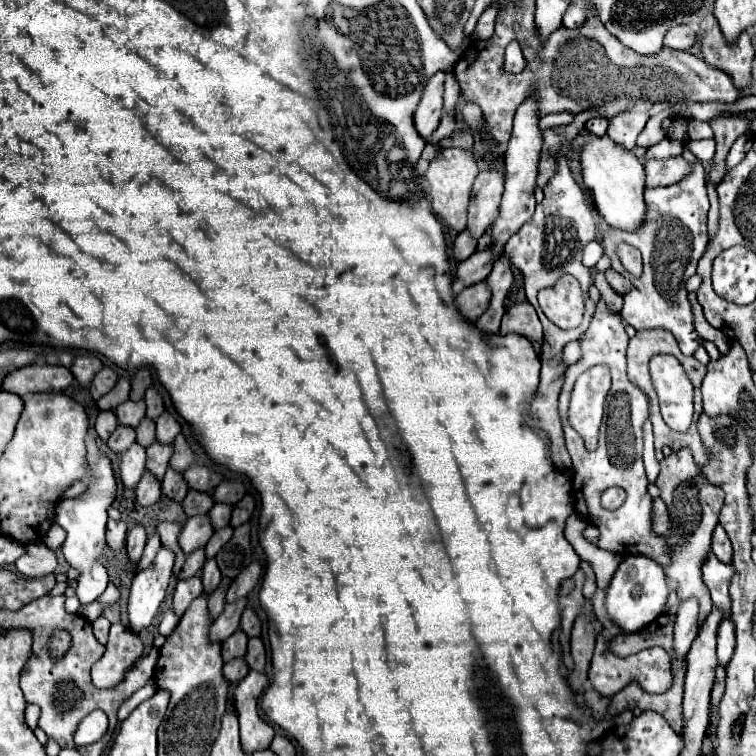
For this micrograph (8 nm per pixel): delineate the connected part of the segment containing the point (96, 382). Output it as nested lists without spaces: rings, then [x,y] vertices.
[[[103,367],[103,369],[95,375],[95,379],[93,379],[93,383],[91,383],[91,395],[93,395],[93,399],[99,399],[99,397],[103,397],[105,393],[109,393],[115,383],[117,383],[117,373],[115,373],[111,367]]]

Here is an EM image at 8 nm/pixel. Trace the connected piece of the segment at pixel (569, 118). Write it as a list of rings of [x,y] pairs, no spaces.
[[[553,113],[553,115],[545,115],[545,117],[539,121],[539,127],[541,127],[541,129],[561,127],[561,125],[573,123],[573,119],[575,119],[573,113]]]

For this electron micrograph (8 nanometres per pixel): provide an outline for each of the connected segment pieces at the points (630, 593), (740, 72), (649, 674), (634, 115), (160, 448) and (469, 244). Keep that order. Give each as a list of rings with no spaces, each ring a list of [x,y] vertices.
[[[631,555],[621,561],[621,565],[617,567],[607,587],[605,611],[623,633],[635,633],[647,627],[651,621],[655,621],[655,617],[663,613],[667,595],[669,595],[669,589],[667,589],[665,573],[661,565],[645,555]]]
[[[715,23],[711,31],[703,33],[701,55],[709,65],[729,73],[737,89],[751,85],[751,63],[755,59],[755,49],[747,31],[743,31],[733,43],[727,43],[719,25]]]
[[[599,637],[597,645],[595,645],[591,669],[589,669],[589,681],[599,695],[613,697],[629,683],[637,683],[647,693],[663,693],[665,689],[671,687],[671,679],[673,679],[671,677],[671,659],[661,647],[651,647],[639,655],[631,655],[631,657],[621,659],[621,657],[613,657],[609,653],[609,645],[603,641],[603,637]]]
[[[629,109],[623,113],[617,113],[607,129],[607,135],[625,145],[627,149],[635,147],[635,139],[639,137],[639,133],[643,131],[643,125],[647,123],[649,117],[649,109]]]
[[[155,441],[153,445],[147,447],[147,469],[151,473],[155,473],[157,479],[163,479],[167,467],[169,467],[171,453],[173,453],[173,445],[163,445],[159,441]]]
[[[467,231],[459,233],[453,243],[453,259],[457,263],[463,263],[467,257],[471,257],[475,253],[475,245],[477,245],[477,241]]]

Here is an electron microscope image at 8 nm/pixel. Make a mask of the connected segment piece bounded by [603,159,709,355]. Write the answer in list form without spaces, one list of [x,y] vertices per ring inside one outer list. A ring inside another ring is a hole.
[[[699,159],[691,163],[691,173],[683,177],[683,181],[669,187],[645,189],[645,205],[647,213],[643,225],[637,231],[621,231],[609,227],[603,235],[605,255],[611,259],[611,267],[621,273],[621,263],[615,255],[615,245],[625,241],[643,253],[643,275],[637,281],[631,281],[631,289],[623,295],[625,305],[621,309],[621,317],[633,325],[637,331],[643,329],[667,329],[675,335],[681,351],[685,355],[693,355],[699,347],[701,339],[693,327],[691,305],[687,301],[685,281],[695,275],[697,261],[701,259],[707,247],[707,173]]]

